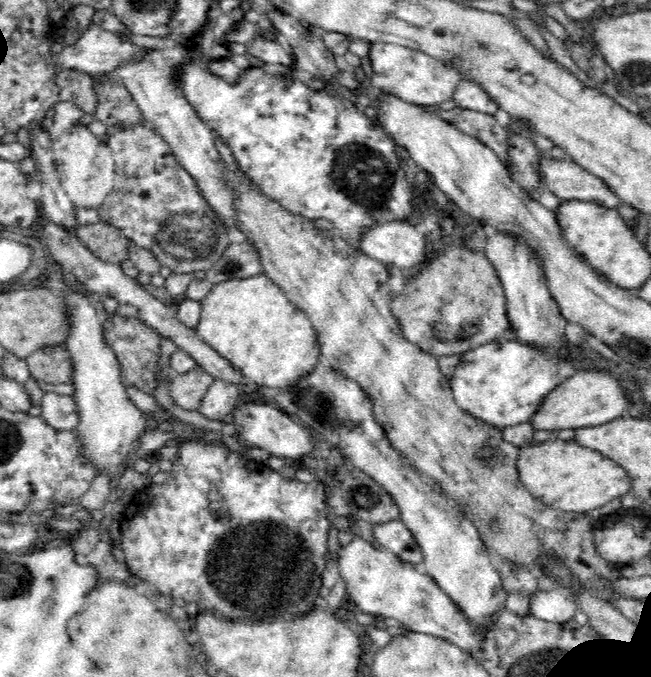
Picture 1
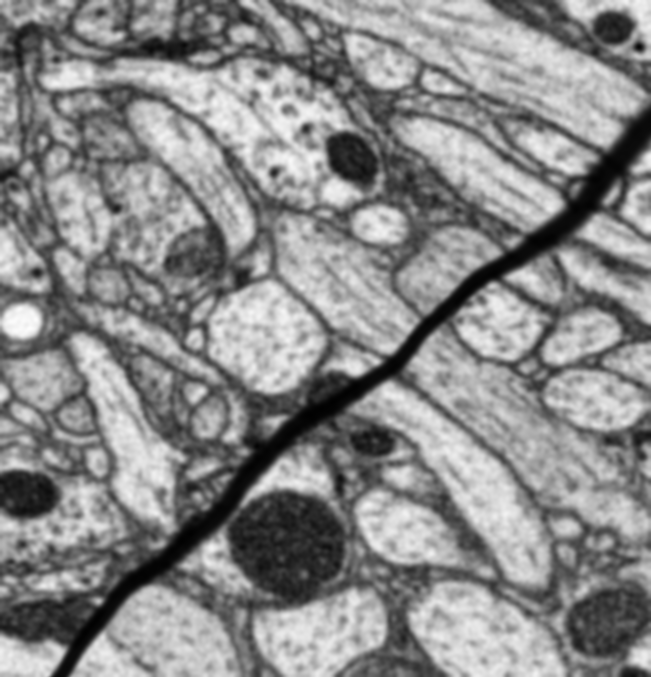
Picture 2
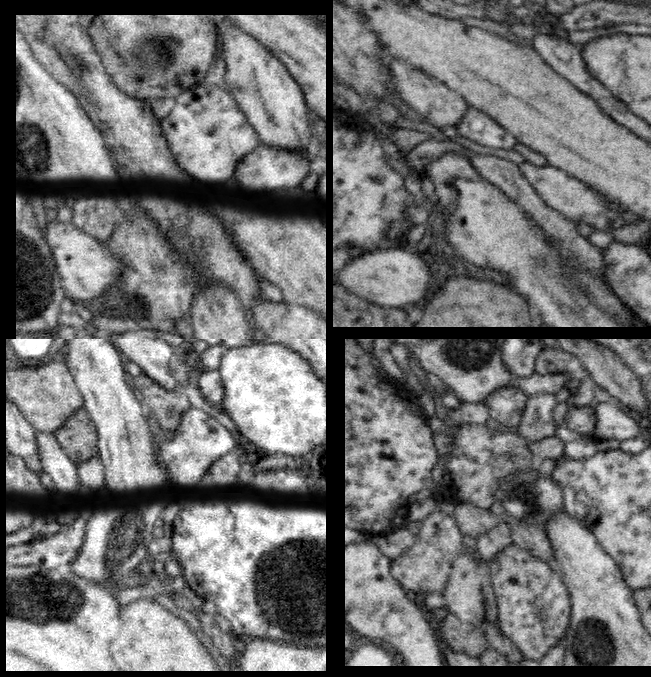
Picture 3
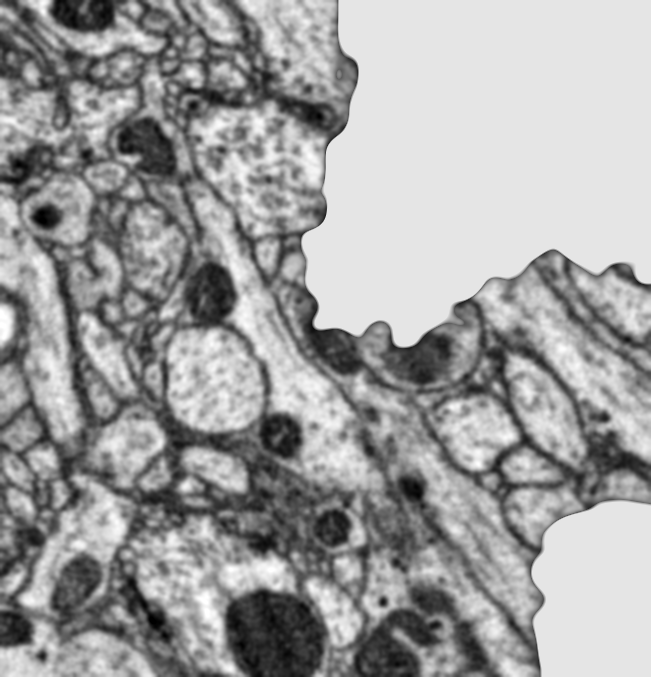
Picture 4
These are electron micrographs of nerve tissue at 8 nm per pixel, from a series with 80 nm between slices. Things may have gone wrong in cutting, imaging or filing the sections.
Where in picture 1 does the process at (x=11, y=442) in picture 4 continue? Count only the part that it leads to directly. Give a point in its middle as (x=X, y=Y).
(x=51, y=365)

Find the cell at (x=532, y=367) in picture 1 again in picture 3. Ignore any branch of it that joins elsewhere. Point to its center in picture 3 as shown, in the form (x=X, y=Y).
(x=207, y=133)

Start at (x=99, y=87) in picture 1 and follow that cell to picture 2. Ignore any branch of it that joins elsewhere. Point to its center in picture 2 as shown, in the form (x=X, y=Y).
(x=101, y=138)

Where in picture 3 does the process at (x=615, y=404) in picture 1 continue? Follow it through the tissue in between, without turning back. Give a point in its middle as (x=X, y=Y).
(x=263, y=170)

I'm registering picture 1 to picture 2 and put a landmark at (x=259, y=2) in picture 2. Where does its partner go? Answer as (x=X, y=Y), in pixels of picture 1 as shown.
(x=276, y=16)

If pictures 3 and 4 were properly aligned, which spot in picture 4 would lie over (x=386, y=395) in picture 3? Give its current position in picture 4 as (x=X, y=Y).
(x=5, y=55)

